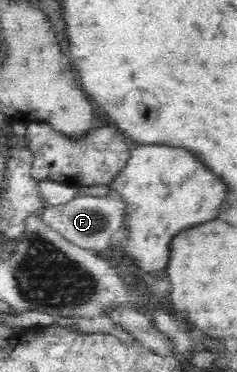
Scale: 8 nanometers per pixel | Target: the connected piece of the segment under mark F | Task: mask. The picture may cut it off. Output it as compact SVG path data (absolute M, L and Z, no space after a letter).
M83 195L76 197L69 204L47 206L42 211L43 222L58 231L60 235L73 245L96 252L103 252L112 245L112 238L119 229L127 227L125 223L125 201L111 199L109 196L91 197Z

